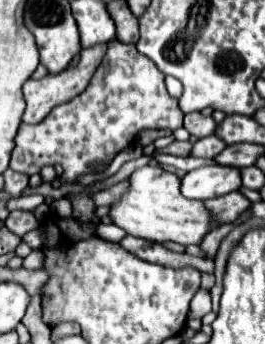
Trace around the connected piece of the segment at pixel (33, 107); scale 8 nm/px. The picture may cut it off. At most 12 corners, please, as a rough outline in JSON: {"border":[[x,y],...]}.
{"border":[[105,44],[81,50],[75,66],[23,84],[25,124],[87,88]]}

